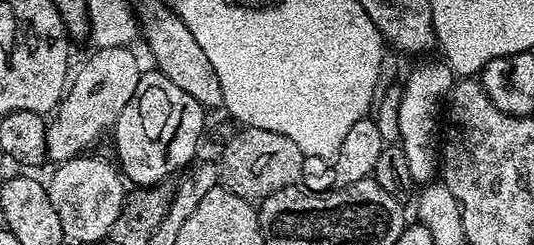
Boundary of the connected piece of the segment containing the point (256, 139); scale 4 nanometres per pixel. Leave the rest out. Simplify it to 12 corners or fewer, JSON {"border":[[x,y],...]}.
{"border":[[246,127],[220,158],[225,186],[261,201],[295,186],[292,137]]}

